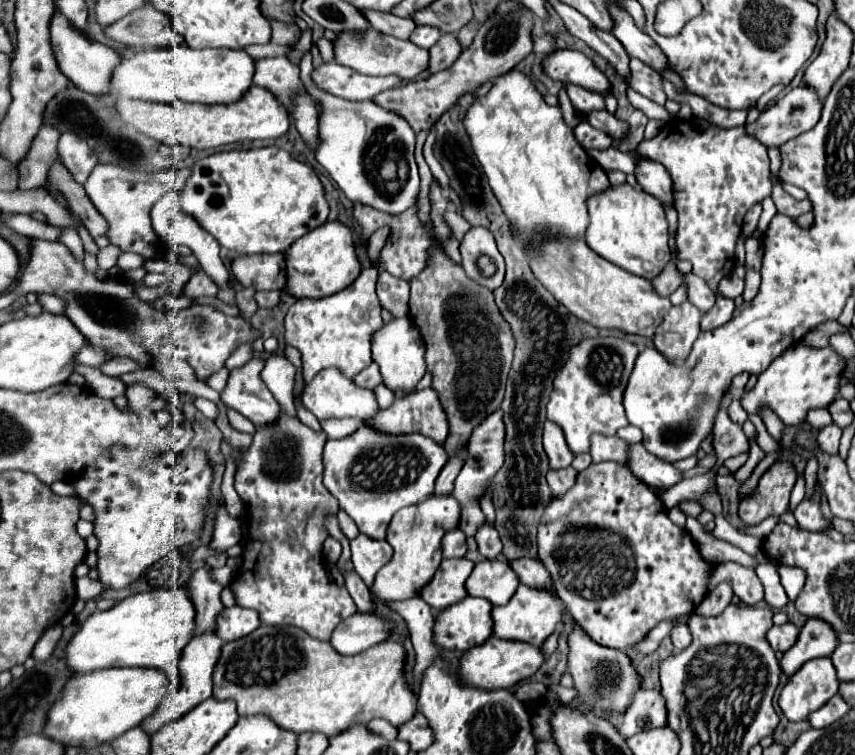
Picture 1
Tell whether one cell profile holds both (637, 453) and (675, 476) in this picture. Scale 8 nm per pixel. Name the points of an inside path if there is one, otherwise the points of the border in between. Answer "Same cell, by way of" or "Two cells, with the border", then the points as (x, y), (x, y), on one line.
Same cell, by way of (652, 471)

